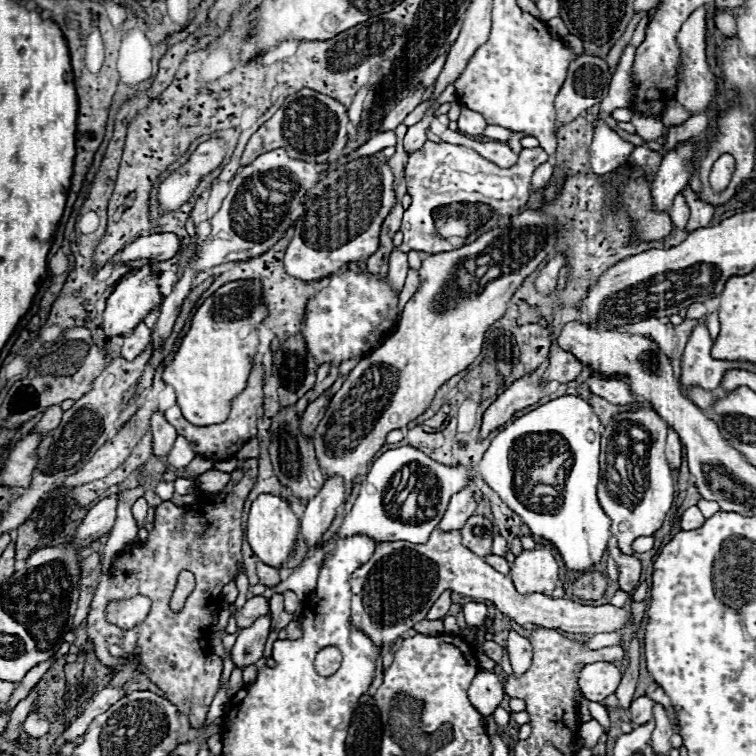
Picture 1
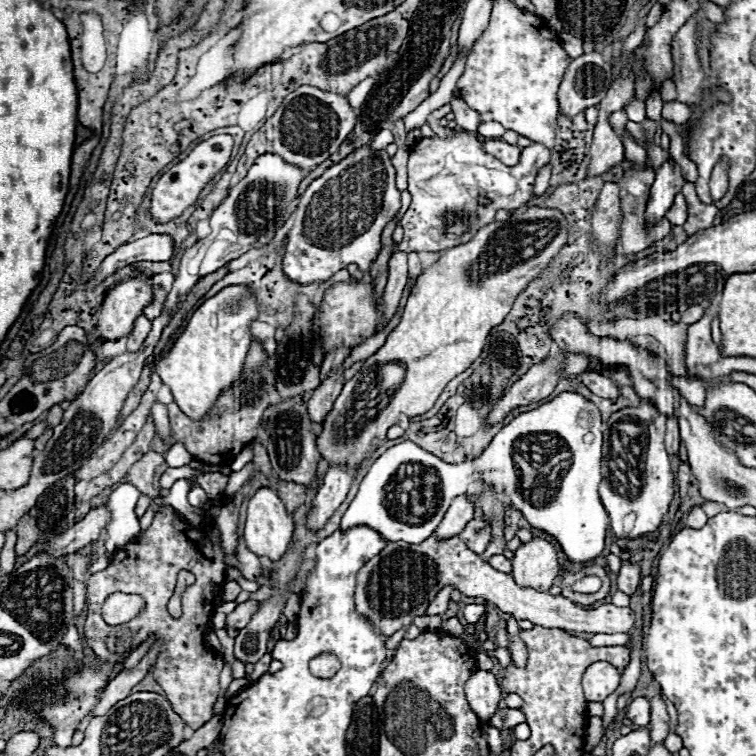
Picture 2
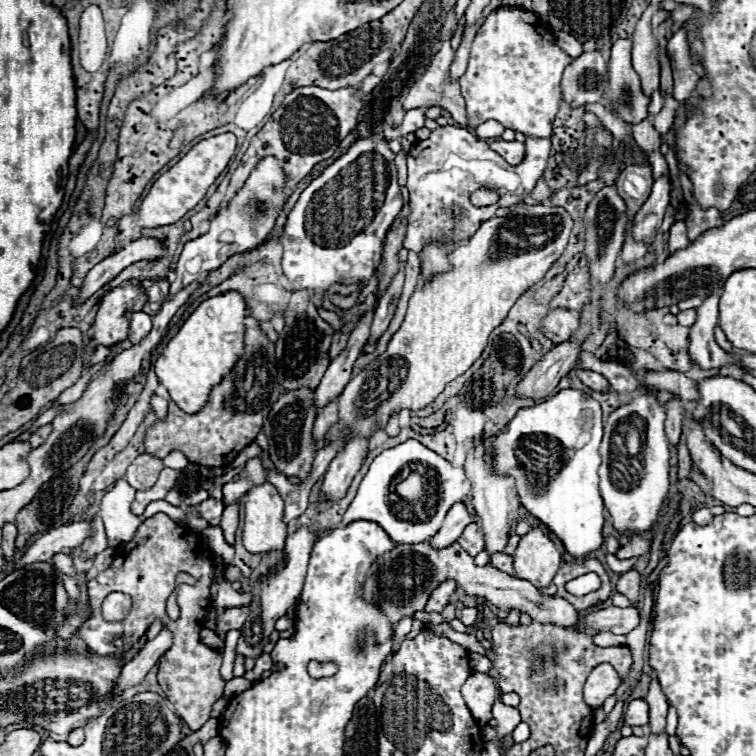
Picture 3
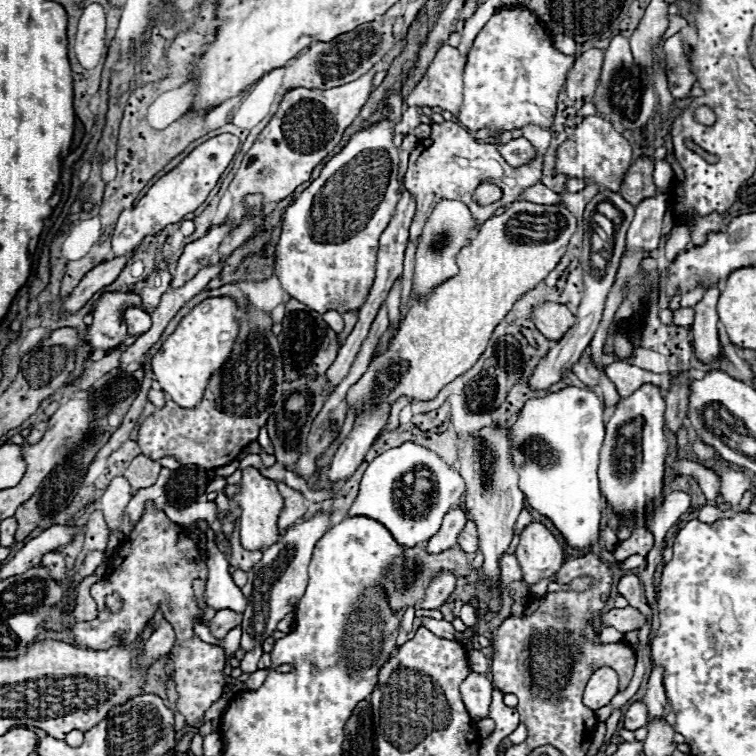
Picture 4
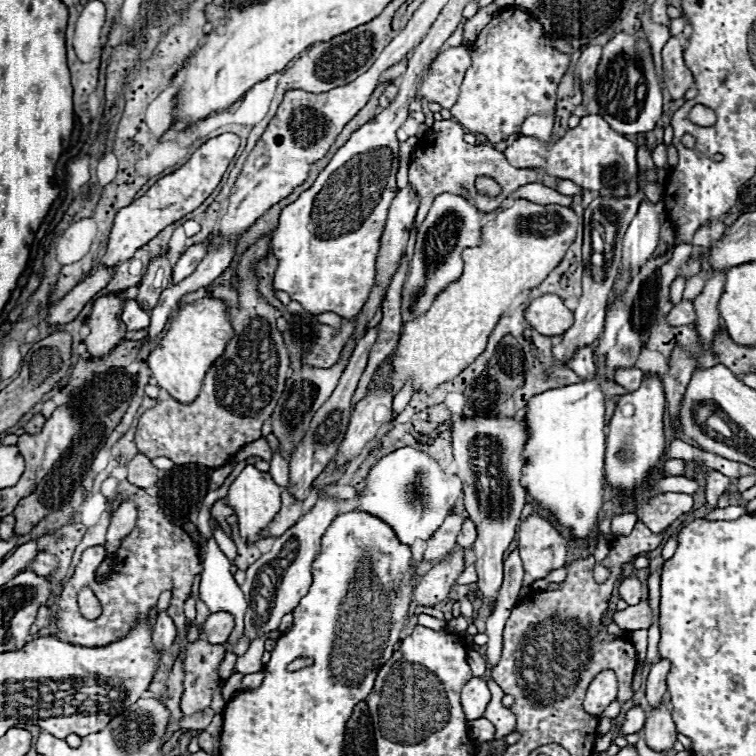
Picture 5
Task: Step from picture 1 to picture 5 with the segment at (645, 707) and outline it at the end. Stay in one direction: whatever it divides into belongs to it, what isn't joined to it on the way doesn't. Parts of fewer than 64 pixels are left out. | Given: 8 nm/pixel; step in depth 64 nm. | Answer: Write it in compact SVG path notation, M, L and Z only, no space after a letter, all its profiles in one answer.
M634 706L632 710L626 712L626 720L622 722L620 732L622 732L624 736L636 734L636 732L640 732L640 730L644 728L644 722L646 722L646 712L644 712L640 706Z

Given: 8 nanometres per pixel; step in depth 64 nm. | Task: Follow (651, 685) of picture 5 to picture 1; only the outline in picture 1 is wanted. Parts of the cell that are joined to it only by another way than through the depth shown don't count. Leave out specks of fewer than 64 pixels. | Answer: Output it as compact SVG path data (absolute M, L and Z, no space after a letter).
M654 704L654 732L652 732L652 748L658 754L668 754L670 752L670 736L672 732L672 724L668 720L668 714L664 710L662 704Z

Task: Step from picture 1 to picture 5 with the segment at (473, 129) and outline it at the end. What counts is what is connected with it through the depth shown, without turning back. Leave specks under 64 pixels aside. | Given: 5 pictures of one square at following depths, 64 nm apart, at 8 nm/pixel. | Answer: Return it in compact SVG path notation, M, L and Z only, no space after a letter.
M456 46L440 52L432 62L428 76L422 82L418 98L426 98L428 102L438 102L442 108L452 108L458 100L460 84L470 68L470 48Z

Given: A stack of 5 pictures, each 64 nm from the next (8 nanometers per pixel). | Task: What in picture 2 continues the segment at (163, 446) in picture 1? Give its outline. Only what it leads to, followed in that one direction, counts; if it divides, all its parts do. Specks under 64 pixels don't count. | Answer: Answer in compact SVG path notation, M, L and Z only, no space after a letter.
M154 402L152 404L152 418L154 418L154 424L158 428L158 434L162 438L170 436L170 426L168 426L168 410L162 402Z

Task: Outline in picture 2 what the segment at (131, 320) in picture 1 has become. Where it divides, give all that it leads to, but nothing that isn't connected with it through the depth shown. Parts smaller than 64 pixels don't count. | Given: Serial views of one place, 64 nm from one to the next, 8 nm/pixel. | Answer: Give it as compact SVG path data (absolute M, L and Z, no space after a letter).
M136 276L136 278L130 278L122 284L118 284L116 288L108 290L106 292L106 298L102 302L102 310L98 312L98 334L102 340L120 340L124 336L128 336L132 332L132 326L134 326L134 320L136 316L142 314L144 306L148 306L152 302L152 286L148 284L148 276Z

